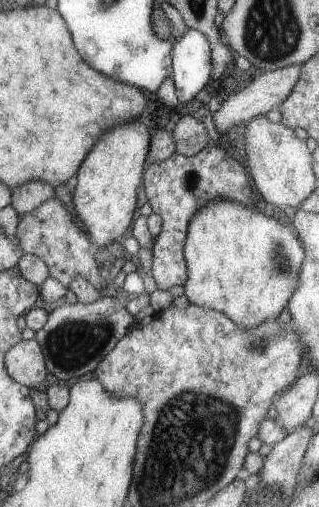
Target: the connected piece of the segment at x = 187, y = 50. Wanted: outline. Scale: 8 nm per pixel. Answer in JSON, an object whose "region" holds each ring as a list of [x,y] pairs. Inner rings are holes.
{"region":[[[186,28],[170,48],[170,66],[178,102],[191,100],[211,78],[211,56],[206,38]]]}

